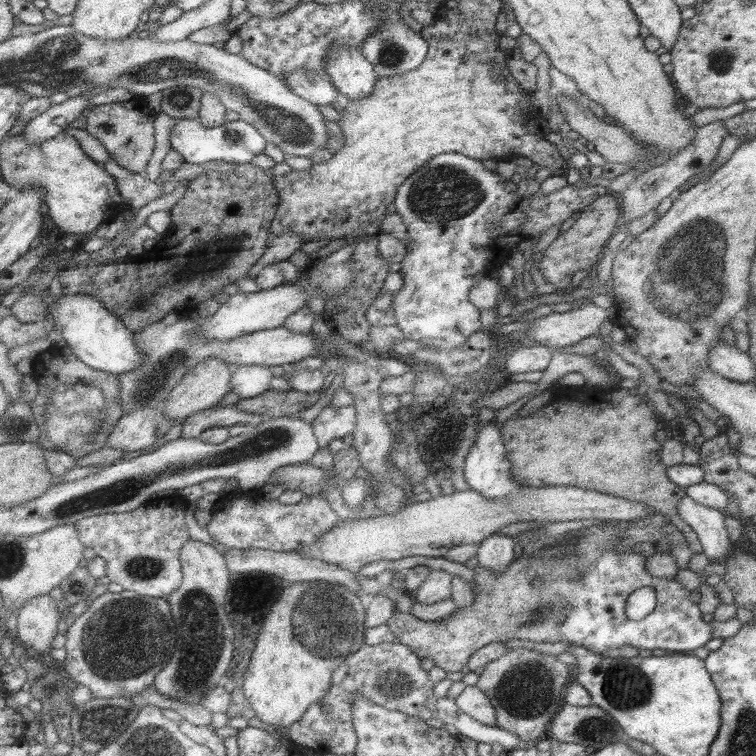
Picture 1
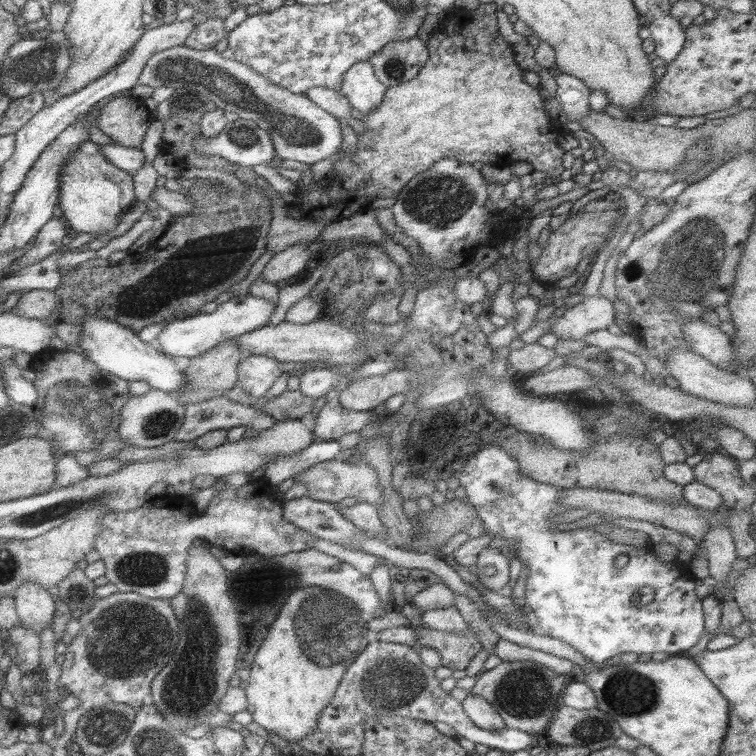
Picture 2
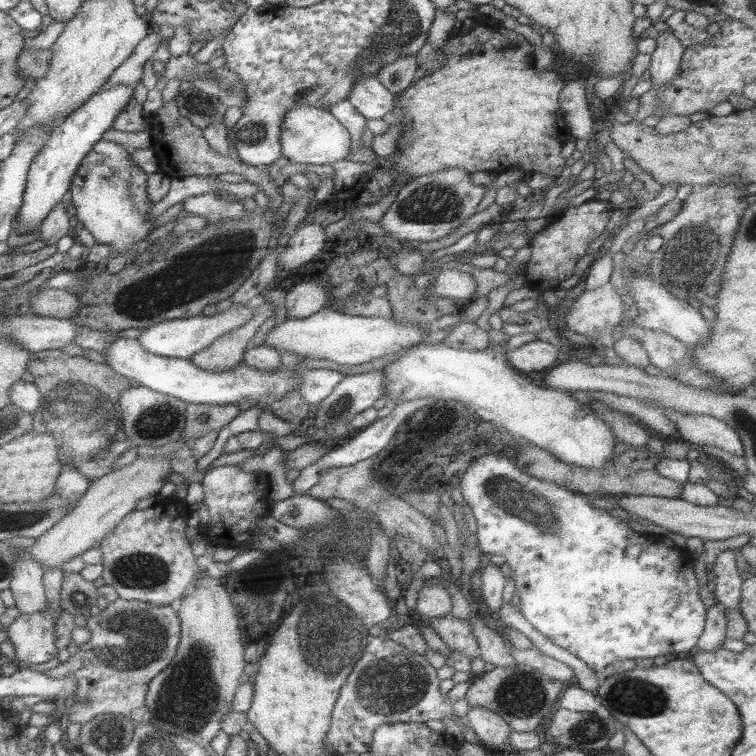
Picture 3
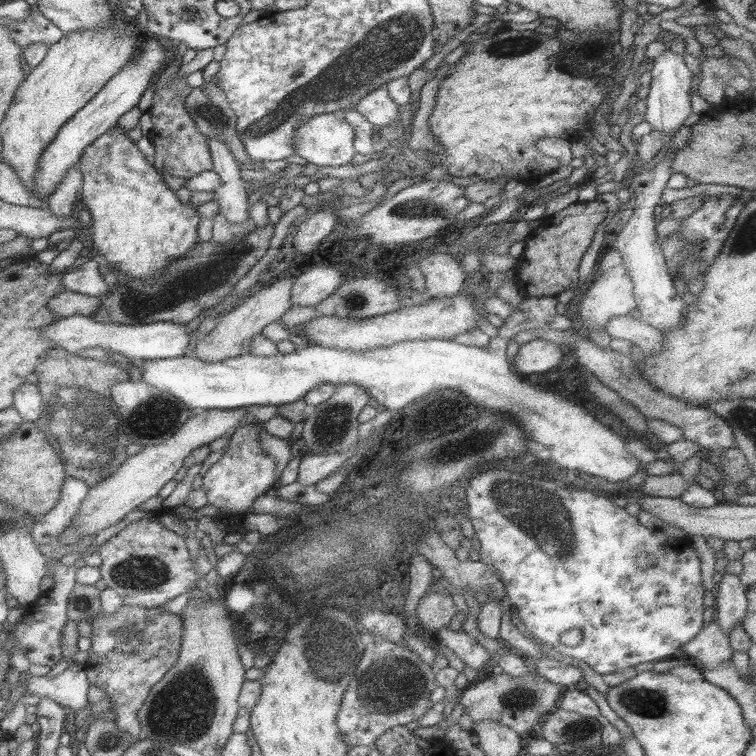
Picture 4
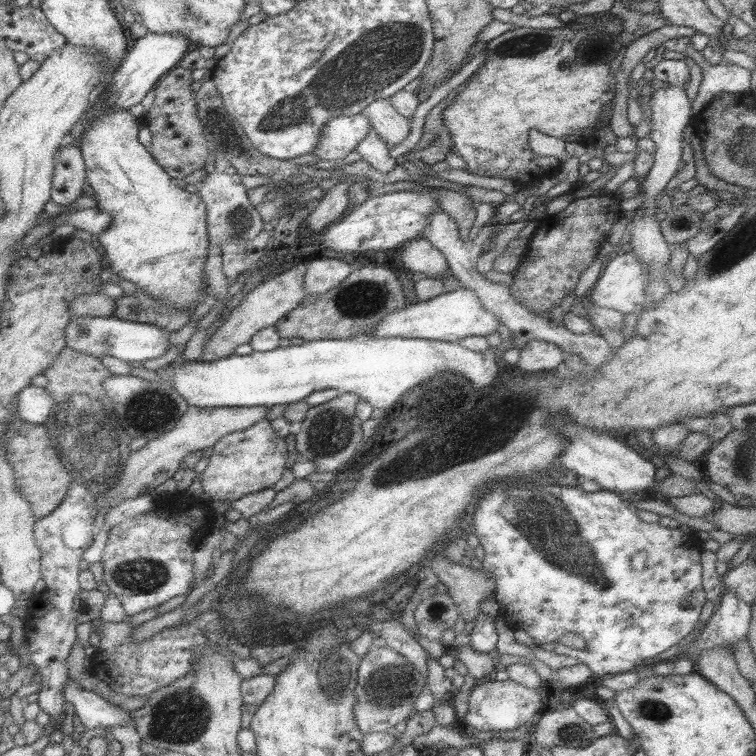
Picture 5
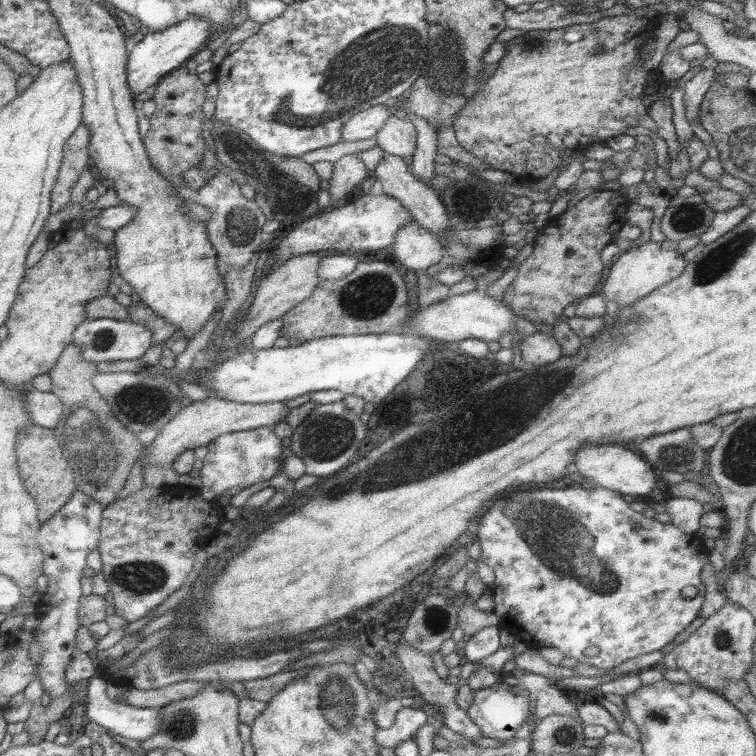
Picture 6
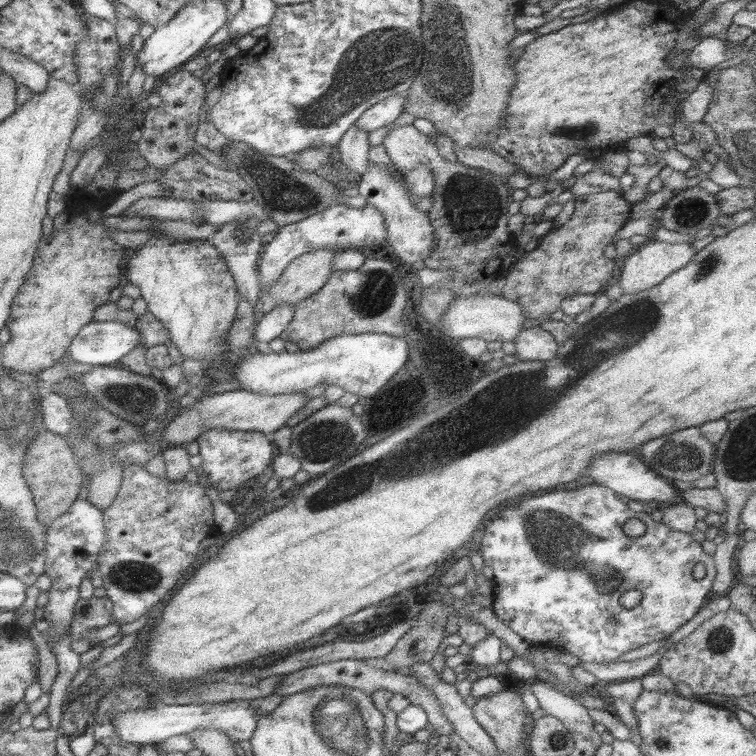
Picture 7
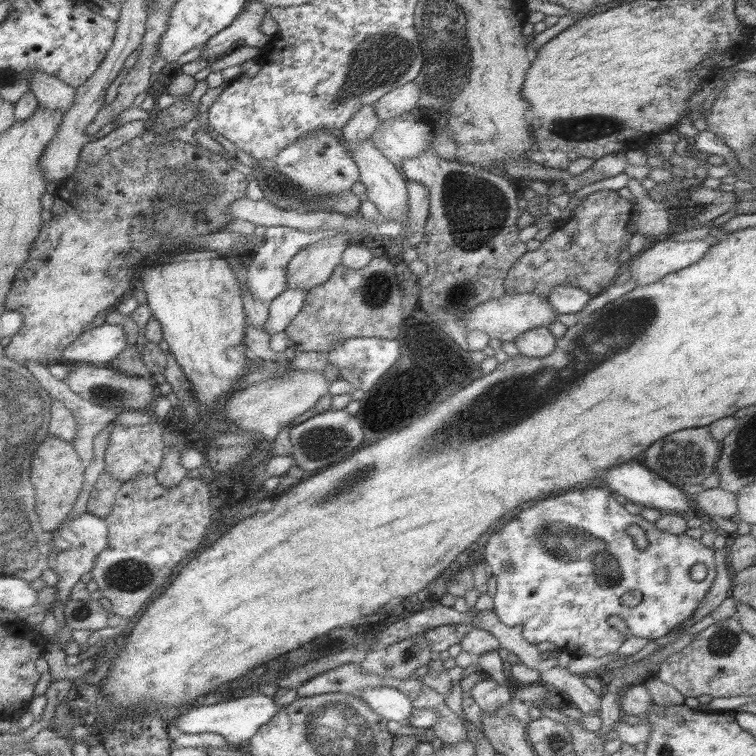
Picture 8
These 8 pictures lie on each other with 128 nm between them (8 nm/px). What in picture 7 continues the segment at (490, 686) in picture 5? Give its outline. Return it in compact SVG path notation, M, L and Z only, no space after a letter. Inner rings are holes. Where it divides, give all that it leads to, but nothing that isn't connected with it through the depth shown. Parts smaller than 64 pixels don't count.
M514 689L478 699L472 712L501 752L516 754L525 743L523 732L530 726L529 715L521 694Z

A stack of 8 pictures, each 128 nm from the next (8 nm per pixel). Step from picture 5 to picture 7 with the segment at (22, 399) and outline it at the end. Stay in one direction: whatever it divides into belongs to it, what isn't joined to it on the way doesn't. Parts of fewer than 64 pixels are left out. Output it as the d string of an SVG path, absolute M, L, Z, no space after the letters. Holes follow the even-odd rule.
M58 393L40 397L44 429L66 437L72 430L72 411L67 399Z

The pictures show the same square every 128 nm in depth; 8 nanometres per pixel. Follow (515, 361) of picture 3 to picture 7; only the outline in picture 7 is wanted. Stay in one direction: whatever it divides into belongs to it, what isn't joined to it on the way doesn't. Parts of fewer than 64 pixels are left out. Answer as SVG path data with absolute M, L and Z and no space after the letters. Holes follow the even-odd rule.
M539 326L522 330L515 338L517 359L525 360L552 360L557 355L559 344L554 335Z

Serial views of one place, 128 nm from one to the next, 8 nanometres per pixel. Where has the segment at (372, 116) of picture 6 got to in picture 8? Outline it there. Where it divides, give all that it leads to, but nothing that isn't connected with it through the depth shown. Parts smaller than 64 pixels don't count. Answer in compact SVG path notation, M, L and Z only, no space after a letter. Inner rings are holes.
M415 80L410 81L380 97L376 101L376 115L380 117L380 122L392 119L416 108L418 100L420 100L418 83Z

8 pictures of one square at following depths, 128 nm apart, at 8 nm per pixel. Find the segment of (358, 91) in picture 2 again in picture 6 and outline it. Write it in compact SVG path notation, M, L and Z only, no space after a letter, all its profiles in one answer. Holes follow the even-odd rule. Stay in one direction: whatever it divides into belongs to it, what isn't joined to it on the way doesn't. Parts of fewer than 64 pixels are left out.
M394 114L379 129L377 145L394 156L412 156L417 146L417 130L408 118L396 117Z

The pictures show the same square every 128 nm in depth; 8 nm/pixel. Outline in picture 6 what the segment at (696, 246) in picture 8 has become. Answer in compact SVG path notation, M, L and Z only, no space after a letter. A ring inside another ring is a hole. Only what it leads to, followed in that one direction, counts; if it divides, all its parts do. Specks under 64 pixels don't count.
M666 240L665 242L648 242L642 246L622 251L610 265L608 278L601 287L602 296L606 302L614 300L620 308L636 303L636 300L650 294L654 289L678 278L686 268L684 255L678 252L678 241Z

